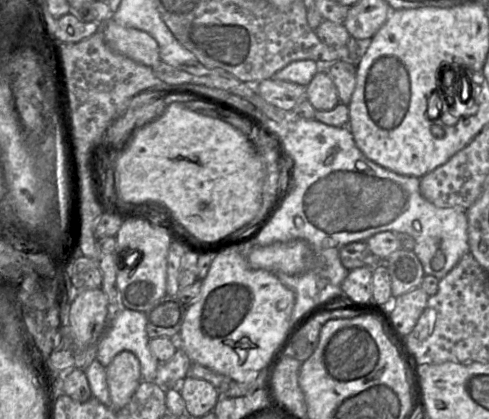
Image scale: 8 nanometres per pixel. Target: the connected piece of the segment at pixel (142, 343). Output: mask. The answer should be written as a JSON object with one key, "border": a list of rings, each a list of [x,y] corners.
{"border":[[[113,309],[109,325],[97,342],[96,359],[106,368],[116,354],[131,351],[139,360],[142,380],[154,381],[159,361],[149,348],[146,323],[143,311]]]}

